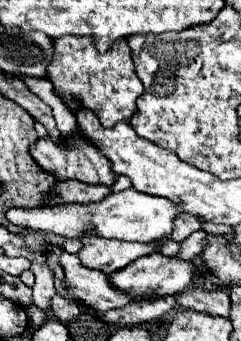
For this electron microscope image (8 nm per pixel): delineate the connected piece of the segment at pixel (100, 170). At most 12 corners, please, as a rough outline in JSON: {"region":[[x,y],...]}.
{"region":[[19,77],[53,109],[61,143],[49,135],[31,157],[59,181],[111,185],[109,161],[77,131],[73,111],[49,79]]}

